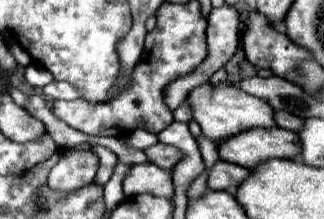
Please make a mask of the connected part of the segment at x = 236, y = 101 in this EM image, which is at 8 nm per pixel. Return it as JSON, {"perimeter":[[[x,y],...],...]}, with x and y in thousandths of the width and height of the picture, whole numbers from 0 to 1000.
{"perimeter":[[[617,388],[605,397],[580,452],[574,452],[599,507],[599,543],[617,562],[623,607],[636,635],[648,635],[660,662],[679,662],[685,644],[784,589],[784,580],[809,580],[809,589],[840,589],[852,580],[846,562],[846,498],[815,470],[809,452],[790,452],[753,416],[741,416],[722,388],[698,388],[698,397],[648,397],[648,388]]]}

